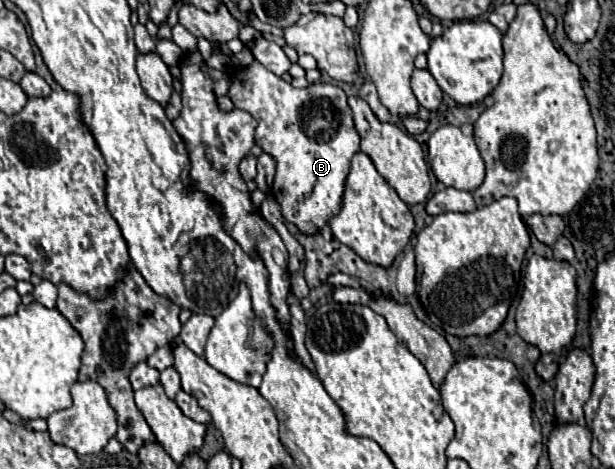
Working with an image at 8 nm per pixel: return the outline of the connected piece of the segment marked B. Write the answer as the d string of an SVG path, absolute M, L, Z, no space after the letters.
M257 60L249 66L235 68L229 78L231 80L227 96L231 98L235 108L249 112L257 120L255 144L275 160L275 180L271 186L271 194L281 206L283 220L295 224L303 234L317 234L325 224L329 224L335 214L339 214L351 158L359 152L359 134L353 126L353 116L347 106L345 92L339 86L323 82L309 86L305 78L293 78L293 88L289 82L269 72Z

